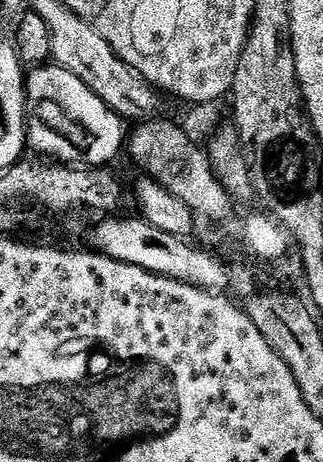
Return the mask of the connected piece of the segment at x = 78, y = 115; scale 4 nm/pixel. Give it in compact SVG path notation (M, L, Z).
M40 65L27 73L32 77L32 92L37 98L53 99L67 111L69 124L64 133L68 146L76 150L76 154L81 158L81 164L103 167L112 165L119 157L120 151L122 155L126 147L125 120L117 111L110 109L106 101L102 101L102 97L95 95L86 85L86 81L82 81L82 77L74 77L70 69L55 65Z

